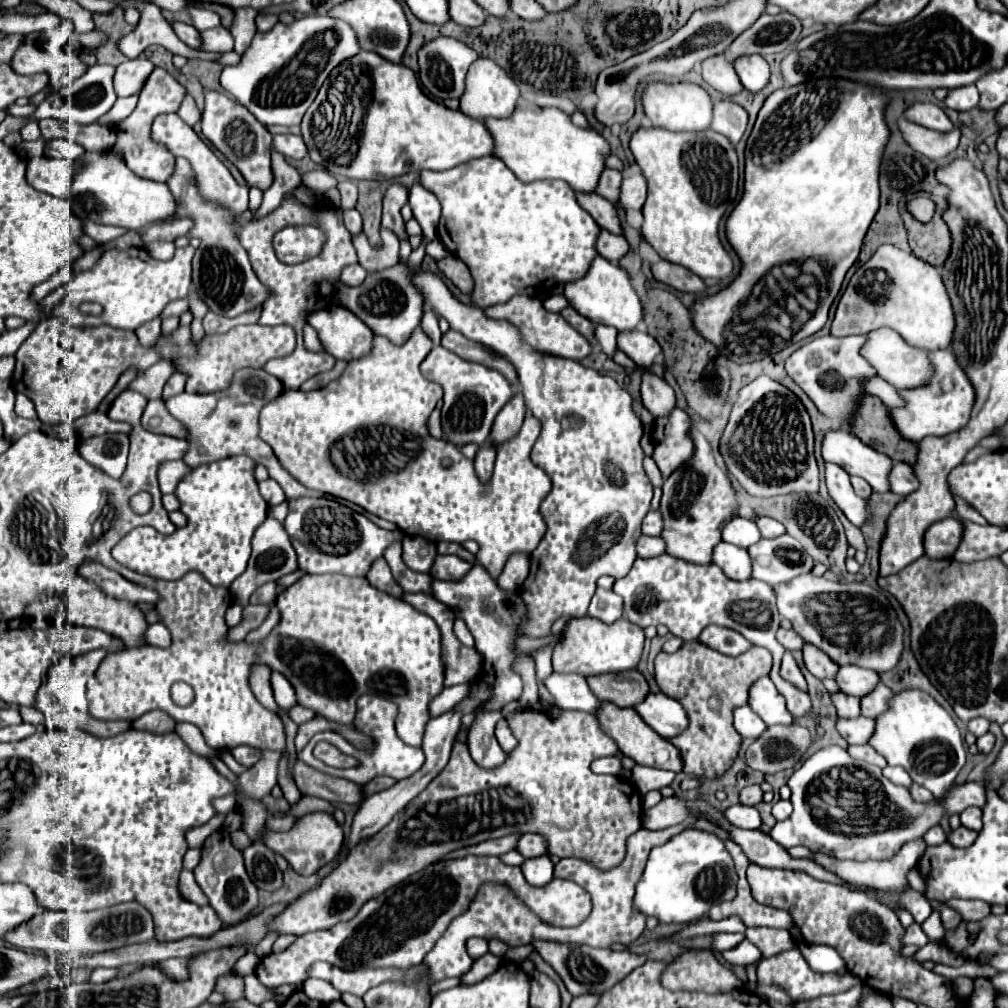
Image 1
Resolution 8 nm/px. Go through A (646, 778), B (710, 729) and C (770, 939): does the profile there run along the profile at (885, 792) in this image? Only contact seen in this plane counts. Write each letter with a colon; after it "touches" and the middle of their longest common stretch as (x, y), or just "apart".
A: apart
B: apart
C: apart

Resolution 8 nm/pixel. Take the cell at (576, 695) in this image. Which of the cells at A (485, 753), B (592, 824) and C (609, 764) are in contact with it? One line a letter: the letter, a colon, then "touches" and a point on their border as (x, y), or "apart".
A: apart
B: touches (576, 710)
C: apart

